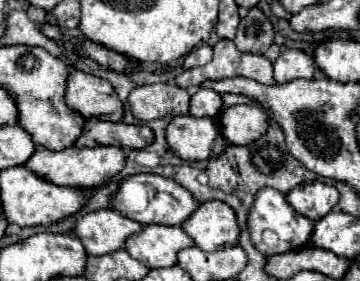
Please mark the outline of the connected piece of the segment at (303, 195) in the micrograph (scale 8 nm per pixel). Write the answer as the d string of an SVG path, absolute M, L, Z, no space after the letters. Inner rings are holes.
M314 181L312 185L310 183L298 185L294 191L290 191L286 195L286 199L300 215L316 221L334 209L334 205L340 199L340 193L332 185L326 185L322 181Z

